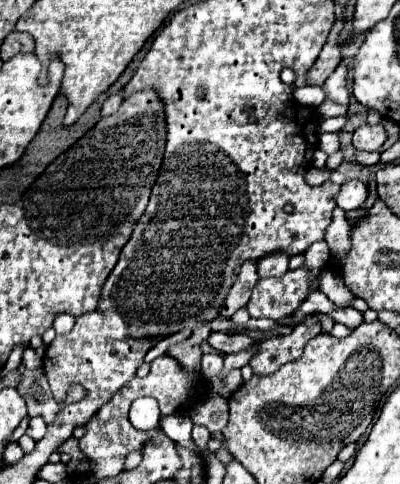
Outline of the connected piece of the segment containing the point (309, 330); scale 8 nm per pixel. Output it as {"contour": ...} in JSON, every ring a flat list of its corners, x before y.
{"contour":[[309,314,301,324,297,324,291,330,291,334,283,334,283,336,275,336,259,342,259,350,249,362,249,366,253,368,253,374,269,376,285,362,297,360,305,344,321,332,323,332,323,326,319,322,319,314]]}

